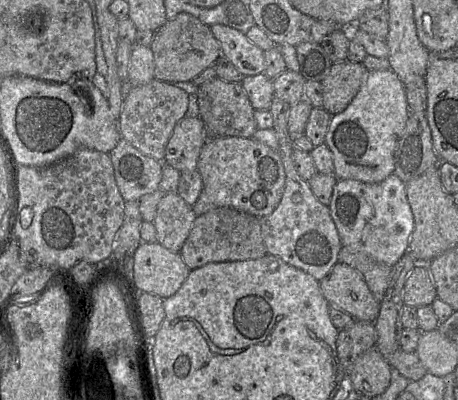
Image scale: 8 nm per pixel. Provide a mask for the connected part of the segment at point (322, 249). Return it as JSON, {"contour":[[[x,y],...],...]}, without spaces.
{"contour":[[[274,97],[269,108],[273,117],[273,130],[278,139],[278,152],[285,169],[285,187],[282,198],[272,213],[259,218],[267,254],[278,256],[320,281],[335,263],[342,246],[338,231],[331,218],[329,206],[322,204],[313,194],[308,181],[296,171],[292,152],[293,138],[288,127],[290,104]]]}

